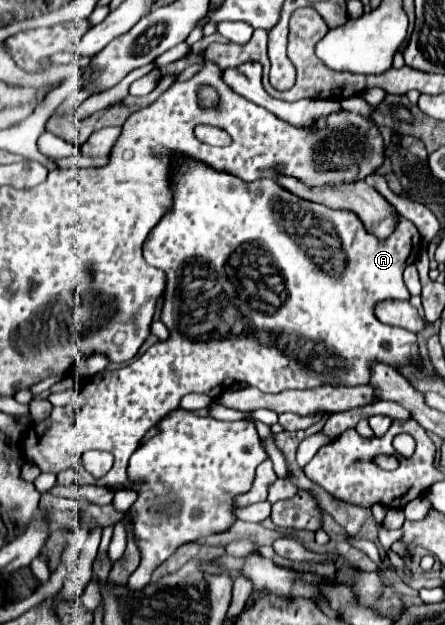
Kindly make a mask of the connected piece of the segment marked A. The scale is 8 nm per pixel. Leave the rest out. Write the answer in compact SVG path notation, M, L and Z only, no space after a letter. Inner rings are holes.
M175 159L175 173L177 179L173 181L173 193L175 193L175 205L173 209L159 221L157 227L153 227L153 231L149 233L145 245L143 245L143 257L149 265L153 267L165 267L167 273L167 289L165 289L165 303L163 303L163 311L161 311L161 321L169 327L171 337L167 341L159 341L157 345L149 347L139 359L135 359L131 365L115 369L115 371L103 371L95 377L91 377L89 381L85 381L83 389L81 389L81 399L83 405L77 411L77 415L73 417L73 413L67 413L71 417L65 417L63 421L59 421L55 417L55 411L51 413L51 417L47 419L49 427L53 427L53 431L59 431L59 425L67 425L73 419L73 429L65 431L65 437L57 439L57 457L51 457L51 461L37 461L37 453L39 455L47 455L47 451L43 451L37 443L35 449L31 449L31 429L25 433L21 447L23 447L23 455L29 463L37 465L41 471L51 471L51 473L59 473L67 467L75 467L77 477L81 479L81 485L99 485L99 487L111 487L111 485L127 485L127 461L131 457L131 453L139 447L139 441L143 439L143 435L157 425L157 421L165 415L165 411L173 411L175 407L179 407L179 401L183 395L187 393L215 393L217 389L225 389L231 387L233 383L247 383L251 387L257 387L263 393L281 393L285 389L313 389L313 387L321 387L321 385L367 385L369 383L369 365L375 361L387 363L387 365L405 365L411 363L413 359L417 359L417 337L411 331L405 331L401 327L391 327L391 325L383 325L375 319L373 307L377 301L381 299L409 299L409 291L403 283L403 271L409 265L409 261L415 261L415 251L417 245L421 241L417 227L399 215L395 231L387 237L387 239L377 239L373 233L367 233L367 229L363 227L361 219L357 217L357 213L349 211L349 209L329 209L325 205L319 203L311 203L305 201L301 197L295 197L293 193L285 191L283 187L279 187L275 181L271 179L261 179L259 183L243 183L241 179L235 179L227 173L215 171L203 163L195 163L189 159ZM195 279L207 279L207 285L191 285ZM89 449L99 449L99 451L109 451L113 453L115 461L111 471L101 477L95 479L91 477L85 469L83 469L83 461L81 455Z

